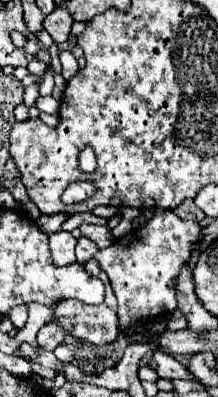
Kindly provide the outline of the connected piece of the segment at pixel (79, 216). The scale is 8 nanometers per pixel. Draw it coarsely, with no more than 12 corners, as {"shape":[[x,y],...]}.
{"shape":[[93,213],[71,215],[61,230],[72,232],[84,223],[107,224]]}

